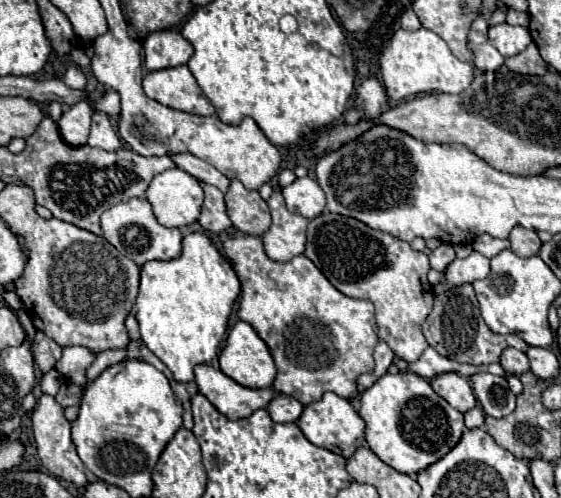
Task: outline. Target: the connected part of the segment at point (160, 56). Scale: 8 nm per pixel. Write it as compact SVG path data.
M154 31L144 39L144 55L146 69L166 69L188 63L194 47L188 39L184 39L178 31Z

